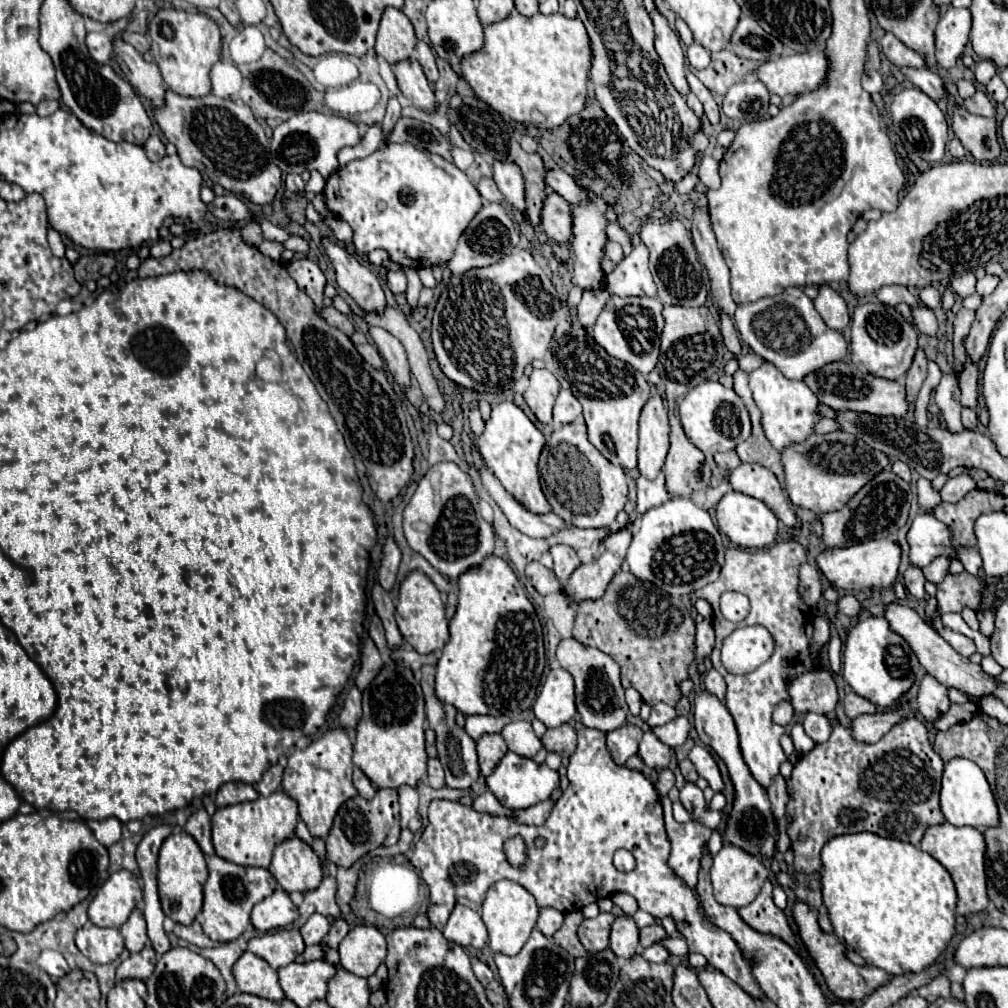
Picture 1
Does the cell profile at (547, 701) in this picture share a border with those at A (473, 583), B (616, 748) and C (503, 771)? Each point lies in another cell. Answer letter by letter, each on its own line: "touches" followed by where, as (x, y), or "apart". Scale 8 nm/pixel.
A: touches (542, 678)
B: apart
C: apart

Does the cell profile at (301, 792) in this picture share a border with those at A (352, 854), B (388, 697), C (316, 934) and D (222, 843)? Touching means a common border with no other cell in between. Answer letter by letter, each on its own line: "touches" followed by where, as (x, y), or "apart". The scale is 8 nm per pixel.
A: touches (337, 813)
B: touches (352, 751)
C: apart
D: touches (293, 800)

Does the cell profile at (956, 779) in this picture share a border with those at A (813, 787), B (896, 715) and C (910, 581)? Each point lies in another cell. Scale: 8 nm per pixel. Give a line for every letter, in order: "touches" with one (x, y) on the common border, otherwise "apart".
A: touches (939, 793)
B: apart
C: apart

